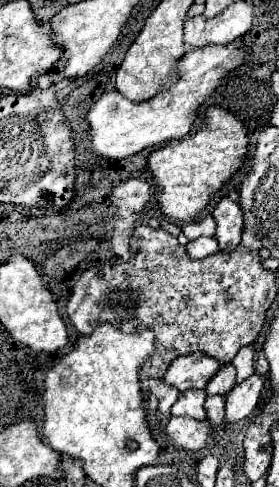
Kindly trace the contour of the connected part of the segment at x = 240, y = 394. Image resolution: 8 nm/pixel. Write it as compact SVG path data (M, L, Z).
M252 374L248 380L244 380L240 386L232 390L232 394L226 396L226 418L224 422L232 424L242 418L246 418L258 404L262 390L262 378L258 374Z

